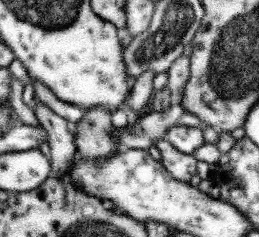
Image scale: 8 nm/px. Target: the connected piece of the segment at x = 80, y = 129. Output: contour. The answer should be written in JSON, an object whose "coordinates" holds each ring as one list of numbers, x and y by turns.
{"coordinates":[[86,107,81,120,71,125,76,153,84,159,100,159,116,153,111,118,104,107]]}

